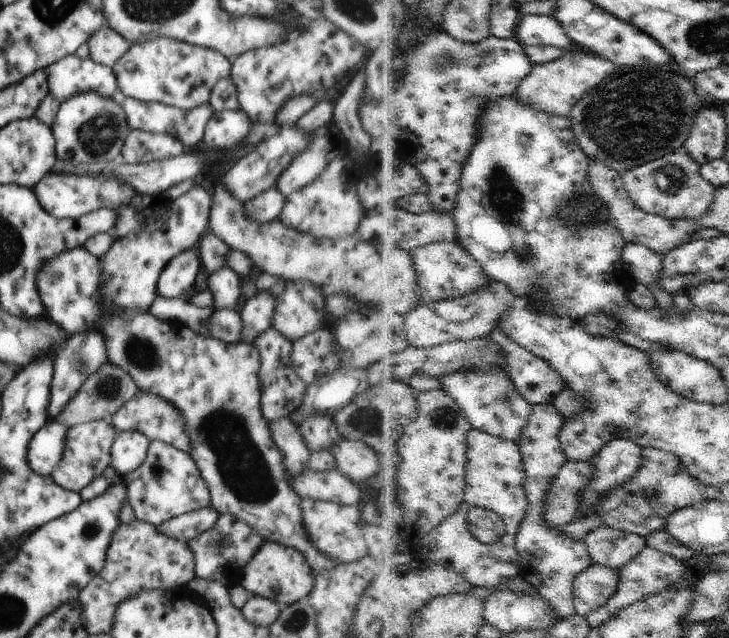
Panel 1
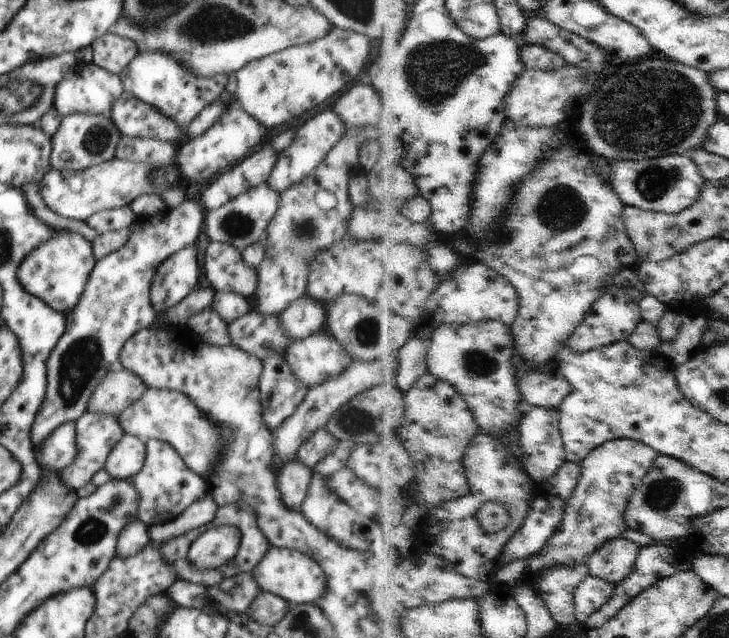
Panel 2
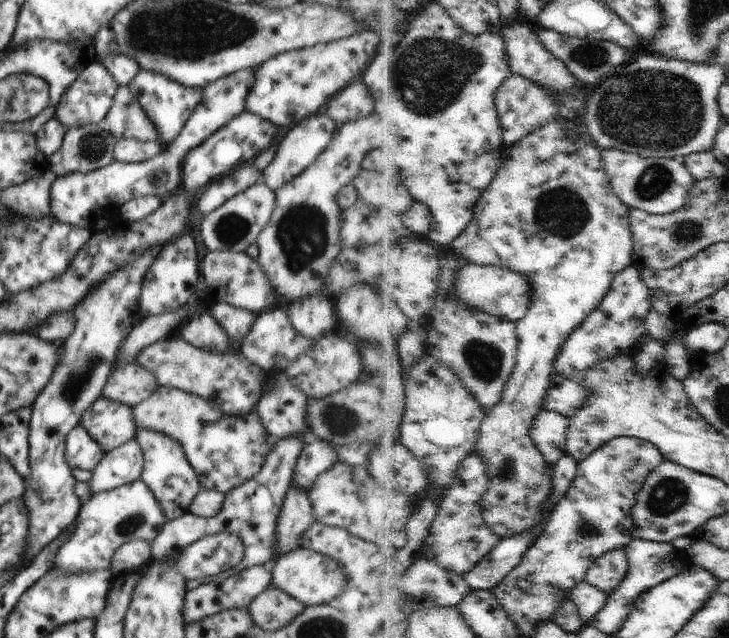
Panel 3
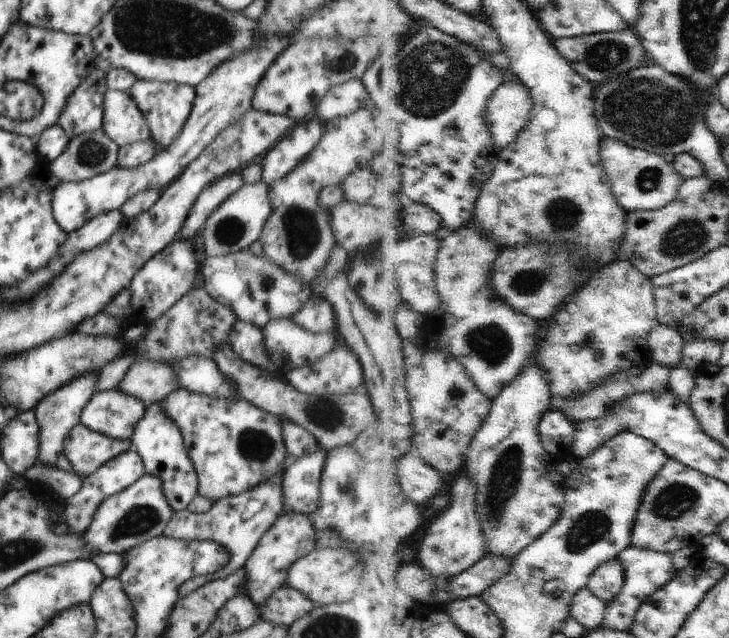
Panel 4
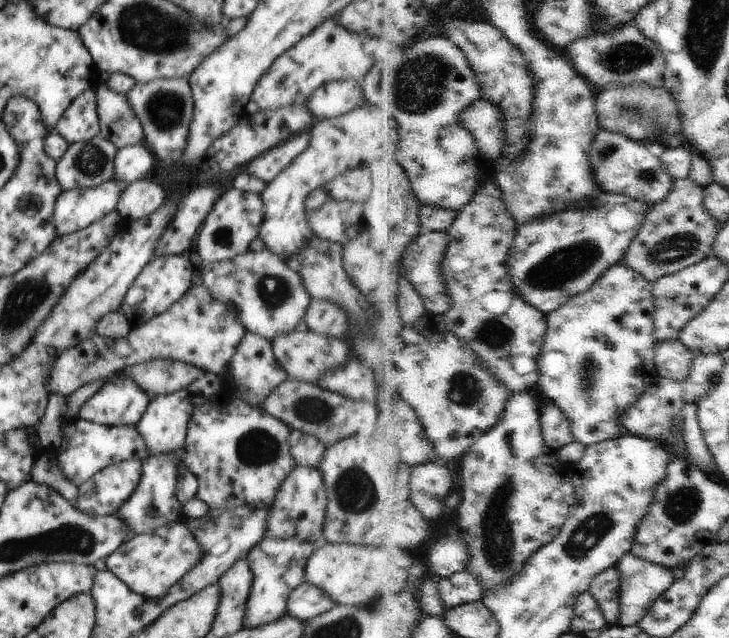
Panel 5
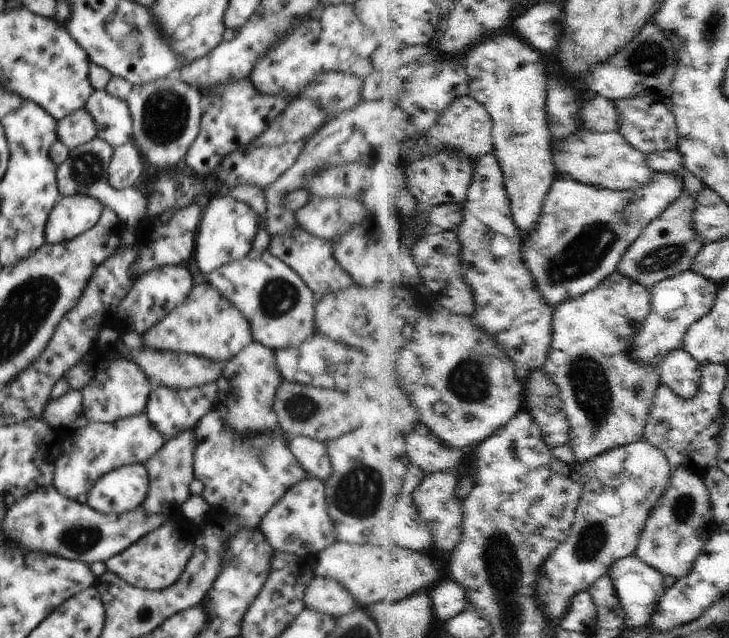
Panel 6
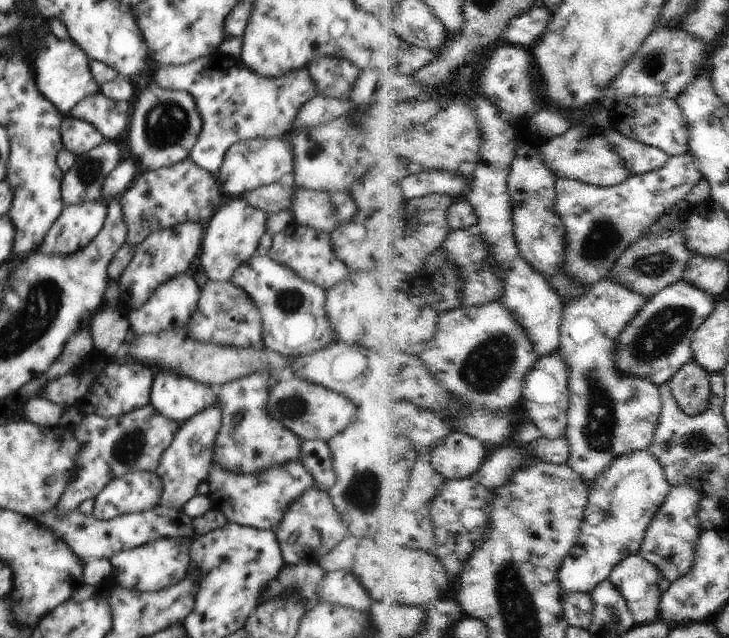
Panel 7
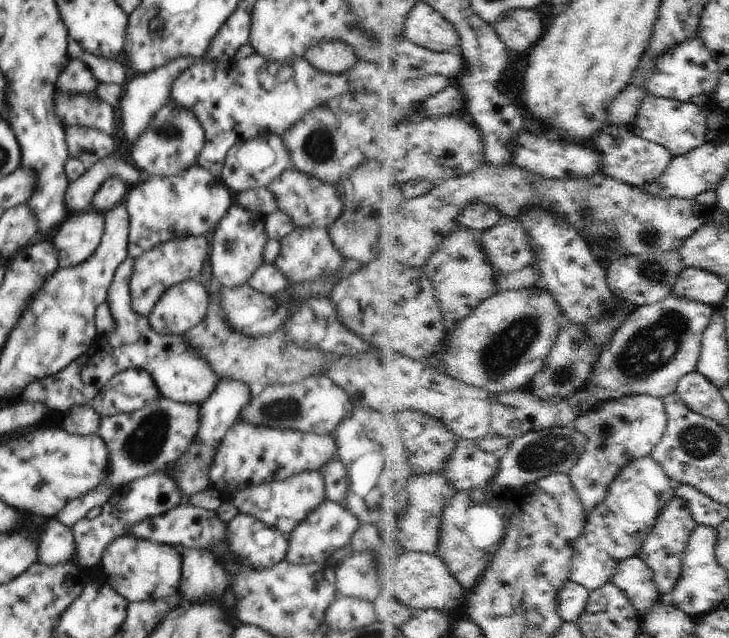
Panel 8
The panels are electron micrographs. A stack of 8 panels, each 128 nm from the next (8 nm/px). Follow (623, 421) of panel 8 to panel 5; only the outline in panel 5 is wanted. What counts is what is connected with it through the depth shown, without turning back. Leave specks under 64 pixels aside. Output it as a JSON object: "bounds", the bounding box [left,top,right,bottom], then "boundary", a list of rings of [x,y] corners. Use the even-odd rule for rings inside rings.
{"bounds":[538,262,660,448],"boundary":[[[622,262],[603,274],[588,292],[578,294],[562,308],[549,314],[549,333],[540,361],[542,378],[538,391],[569,415],[575,442],[590,448],[630,434],[620,424],[622,416],[640,402],[650,386],[660,382],[654,336],[657,310],[655,283]]]}

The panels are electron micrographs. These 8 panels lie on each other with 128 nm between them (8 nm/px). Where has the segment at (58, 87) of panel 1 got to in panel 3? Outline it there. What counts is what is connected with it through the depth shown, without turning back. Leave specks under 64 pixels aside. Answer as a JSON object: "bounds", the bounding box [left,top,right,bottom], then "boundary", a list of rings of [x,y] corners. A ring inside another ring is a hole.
{"bounds":[55,61,118,130],"boundary":[[[97,61],[90,63],[78,77],[78,80],[62,94],[62,98],[60,98],[60,102],[56,107],[55,117],[62,126],[65,126],[66,130],[78,128],[78,126],[104,124],[118,87],[118,84],[114,82],[114,78],[102,63]]]}

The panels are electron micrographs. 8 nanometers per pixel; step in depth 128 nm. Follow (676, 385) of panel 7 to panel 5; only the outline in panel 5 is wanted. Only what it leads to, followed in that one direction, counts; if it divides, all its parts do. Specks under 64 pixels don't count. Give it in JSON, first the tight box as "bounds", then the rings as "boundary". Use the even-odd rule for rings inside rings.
{"bounds":[657,339,694,382],"boundary":[[[682,339],[657,342],[657,364],[660,375],[676,382],[686,382],[692,376],[694,351]]]}

